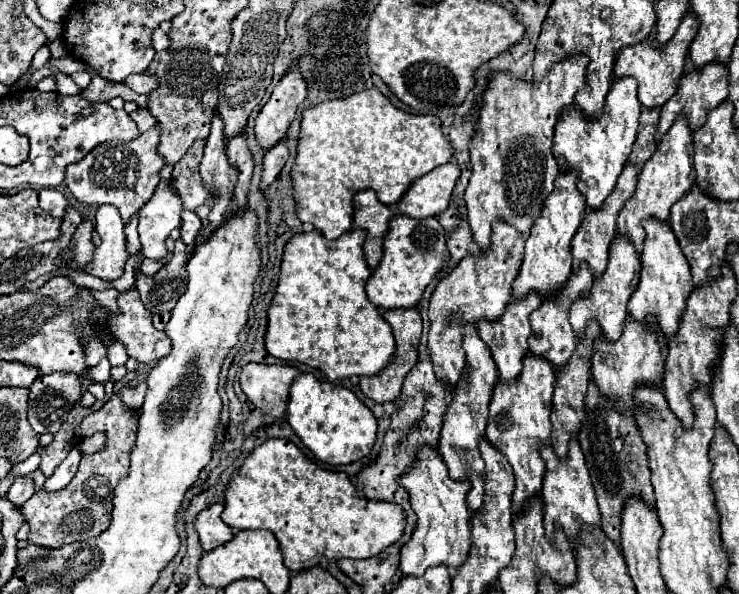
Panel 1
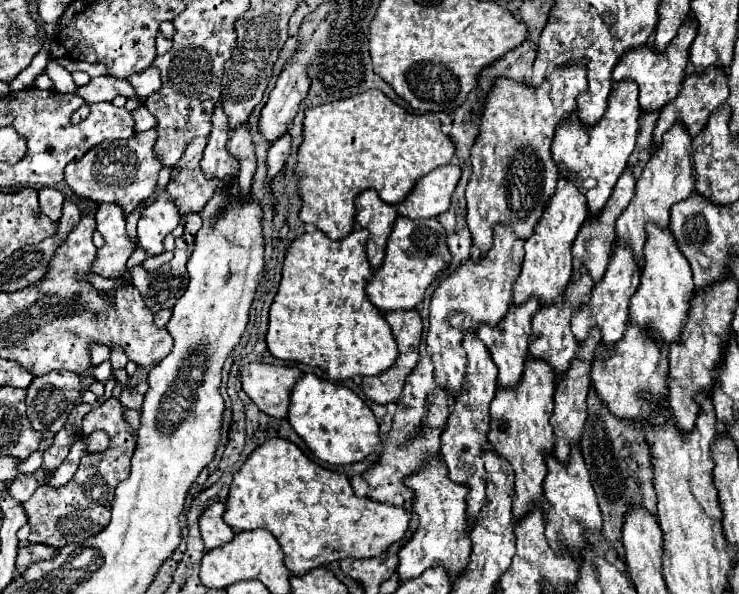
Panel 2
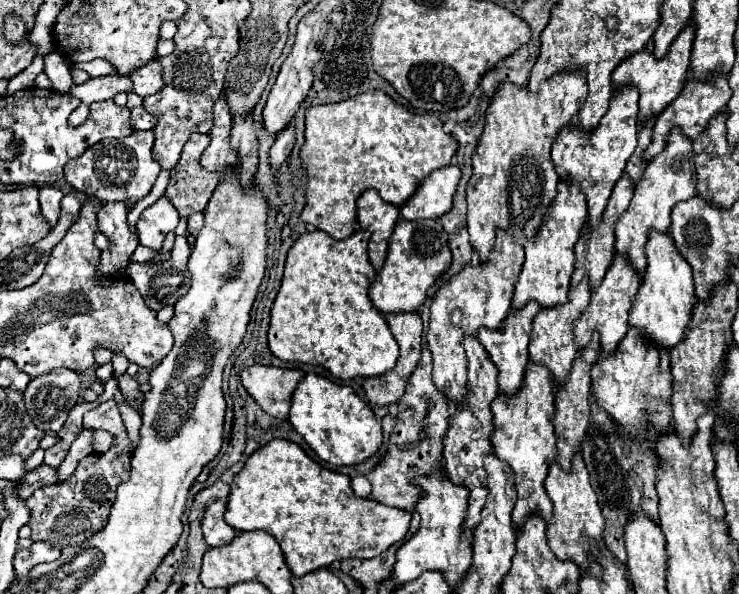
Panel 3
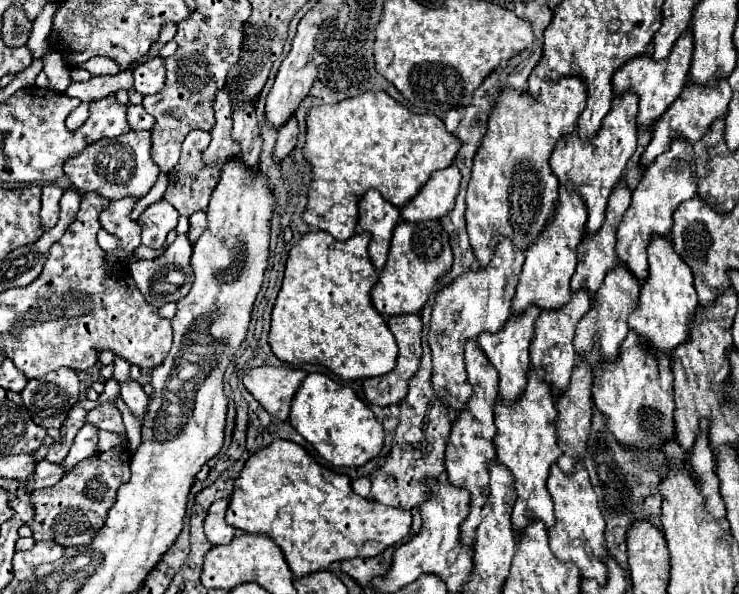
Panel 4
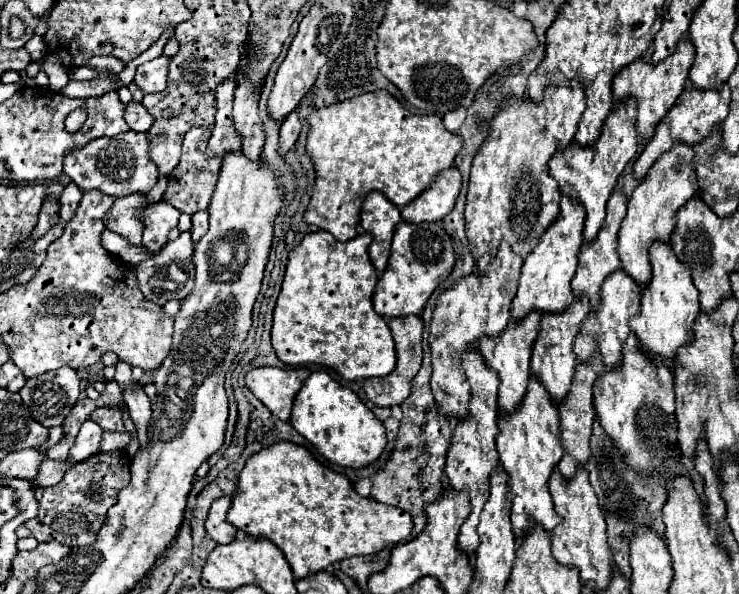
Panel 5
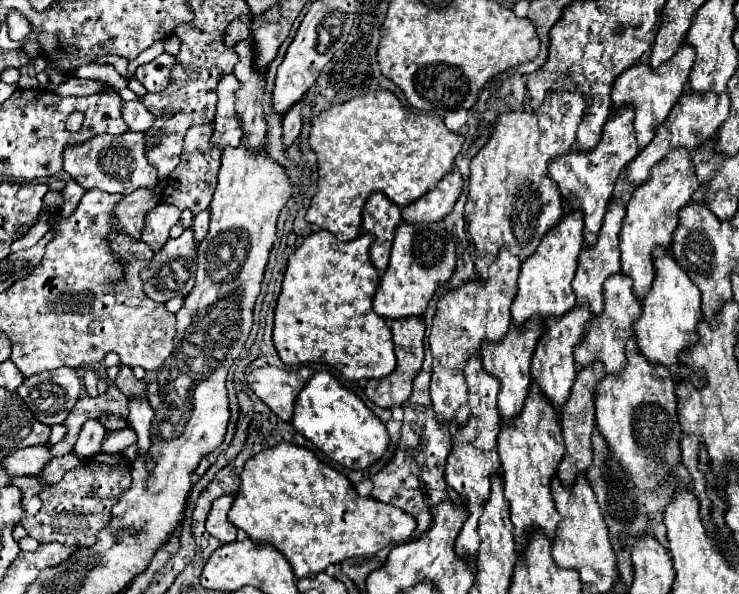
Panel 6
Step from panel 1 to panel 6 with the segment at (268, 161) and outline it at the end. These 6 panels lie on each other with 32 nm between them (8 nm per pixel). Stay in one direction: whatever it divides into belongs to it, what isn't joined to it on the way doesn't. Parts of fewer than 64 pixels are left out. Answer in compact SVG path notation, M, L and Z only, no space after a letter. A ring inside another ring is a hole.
M304 100L296 102L288 114L284 114L284 122L282 122L282 128L284 128L284 146L288 148L300 134L300 128L302 128L302 108L304 108Z

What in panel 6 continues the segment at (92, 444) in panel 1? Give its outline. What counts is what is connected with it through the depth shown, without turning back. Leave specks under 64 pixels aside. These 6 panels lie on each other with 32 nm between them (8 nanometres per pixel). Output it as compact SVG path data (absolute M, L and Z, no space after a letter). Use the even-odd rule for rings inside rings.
M122 428L122 430L112 430L106 434L102 450L106 454L120 454L132 444L136 444L136 432L132 428Z

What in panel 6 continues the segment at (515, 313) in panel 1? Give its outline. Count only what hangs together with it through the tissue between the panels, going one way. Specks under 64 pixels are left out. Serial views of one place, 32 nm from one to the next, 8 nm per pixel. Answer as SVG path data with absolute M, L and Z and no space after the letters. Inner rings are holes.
M534 318L532 322L526 324L528 328L526 330L516 330L516 328L510 328L510 332L506 334L506 338L498 344L484 344L482 350L480 350L480 356L482 356L482 366L484 370L494 376L496 380L500 380L500 394L498 394L498 410L500 410L500 416L504 420L504 424L512 424L516 414L522 412L522 406L528 398L528 392L530 392L530 384L532 384L532 376L530 376L530 362L532 362L532 356L534 356L534 350L536 350L536 344L542 336L542 320L540 318Z

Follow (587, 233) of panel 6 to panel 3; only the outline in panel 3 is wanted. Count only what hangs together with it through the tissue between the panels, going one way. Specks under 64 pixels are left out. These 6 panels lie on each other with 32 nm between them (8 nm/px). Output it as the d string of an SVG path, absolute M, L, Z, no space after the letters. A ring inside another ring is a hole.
M628 86L618 92L614 92L610 100L610 110L600 120L600 126L584 136L584 132L578 130L578 126L572 126L556 138L552 146L552 164L556 168L556 174L562 182L568 184L579 184L582 194L588 202L588 226L594 228L602 222L602 214L608 202L608 196L614 188L614 184L624 174L626 162L632 156L636 148L636 134L638 134L638 96L636 88Z

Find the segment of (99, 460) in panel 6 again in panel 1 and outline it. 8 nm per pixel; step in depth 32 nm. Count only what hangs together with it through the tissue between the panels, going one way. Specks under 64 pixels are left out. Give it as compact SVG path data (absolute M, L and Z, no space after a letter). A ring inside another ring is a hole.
M112 396L100 410L94 410L82 420L80 437L104 432L106 448L96 454L84 454L80 460L80 468L72 482L64 486L60 492L44 492L44 488L36 490L34 496L22 506L24 518L30 524L28 542L46 548L62 548L70 542L82 542L98 536L110 524L112 512L112 496L116 484L128 476L130 468L130 452L136 442L136 420L134 410L126 408L120 396Z

